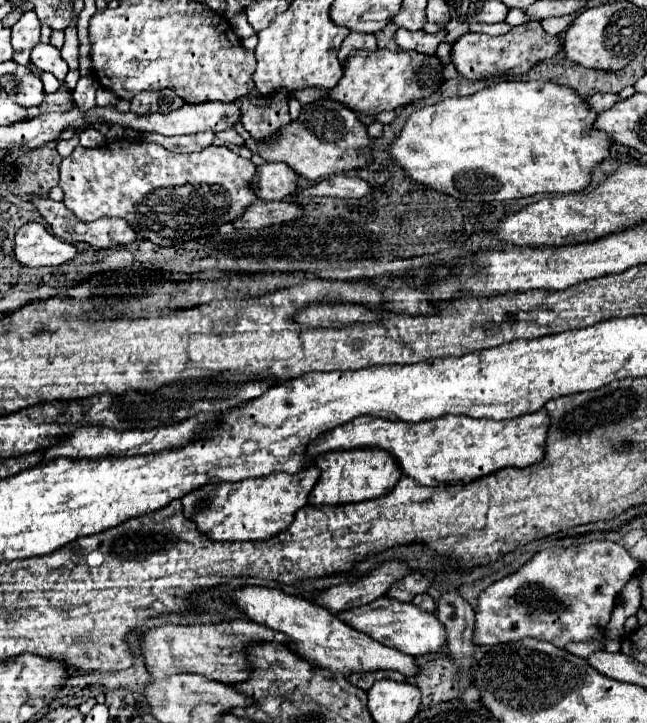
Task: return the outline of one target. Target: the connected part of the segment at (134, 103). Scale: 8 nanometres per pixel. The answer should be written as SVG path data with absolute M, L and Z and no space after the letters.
M145 90L131 100L131 110L135 114L153 114L153 112L171 112L181 108L185 102L179 96L167 96L167 90Z

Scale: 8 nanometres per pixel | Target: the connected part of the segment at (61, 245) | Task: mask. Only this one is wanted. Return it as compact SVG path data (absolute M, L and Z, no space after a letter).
M27 222L15 234L15 258L23 266L53 266L65 264L77 254L77 248L63 242L37 222Z

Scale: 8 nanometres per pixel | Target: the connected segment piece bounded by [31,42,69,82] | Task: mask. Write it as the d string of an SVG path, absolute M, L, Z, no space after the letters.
M35 44L33 50L31 50L31 62L45 70L45 72L51 72L59 82L63 82L63 78L67 76L67 62L61 58L59 50L51 44Z

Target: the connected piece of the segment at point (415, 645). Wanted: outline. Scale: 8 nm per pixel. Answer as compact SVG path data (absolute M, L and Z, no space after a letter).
M381 596L379 600L367 606L351 608L351 612L341 612L339 618L345 624L355 626L355 630L369 634L373 640L383 642L385 646L397 648L409 656L423 656L423 654L439 652L447 644L447 628L439 622L439 618L433 612L425 612L413 602L399 602L389 596Z

